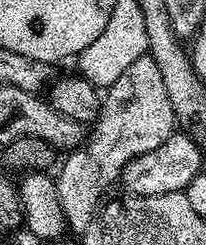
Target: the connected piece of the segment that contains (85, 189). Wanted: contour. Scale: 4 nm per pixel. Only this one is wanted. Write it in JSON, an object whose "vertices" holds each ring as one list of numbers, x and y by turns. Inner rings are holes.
{"vertices":[[149,54,136,57,136,61,132,61,132,65,128,65,120,77,116,77,114,84,105,92,102,111,92,131,95,131,94,140,87,147,67,154,56,174,60,205,71,228,84,229,94,220,103,198,101,195,109,189,113,179,115,182,119,178,128,161,164,145,164,141,175,134,172,103,164,90,160,69,152,66]]}

